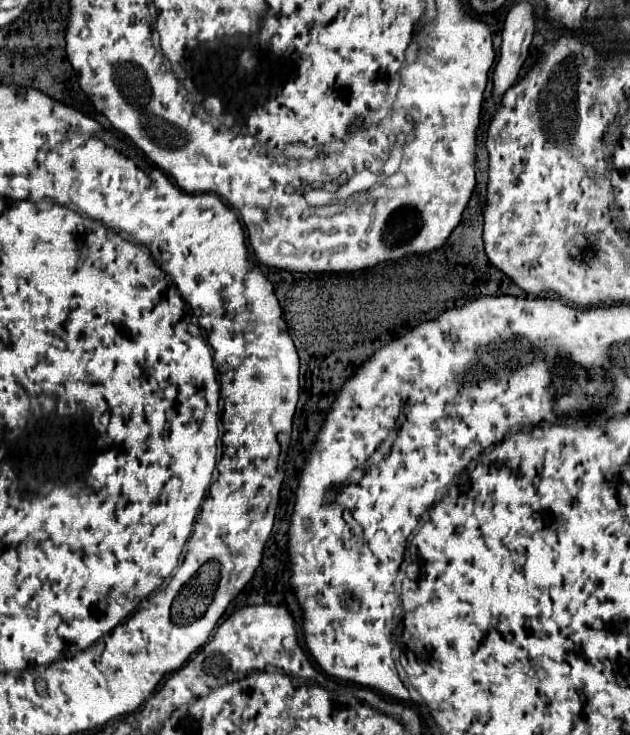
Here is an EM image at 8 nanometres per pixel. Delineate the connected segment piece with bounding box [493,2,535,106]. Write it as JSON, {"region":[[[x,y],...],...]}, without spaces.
{"region":[[[517,2],[505,18],[503,24],[503,44],[499,62],[493,72],[493,100],[499,106],[505,90],[513,86],[519,78],[519,70],[527,58],[529,44],[535,32],[535,12],[529,2]]]}

